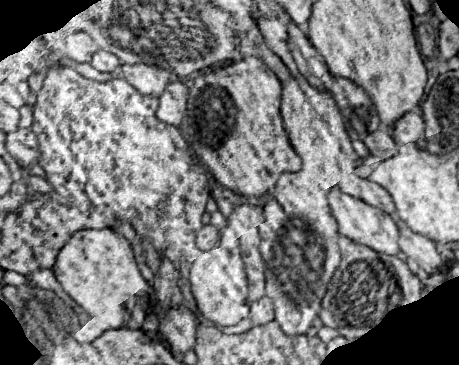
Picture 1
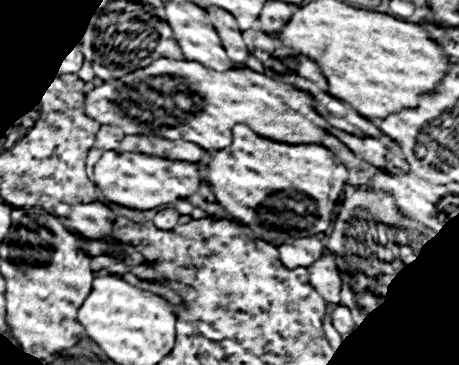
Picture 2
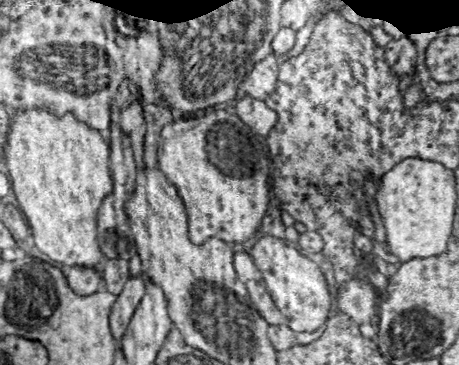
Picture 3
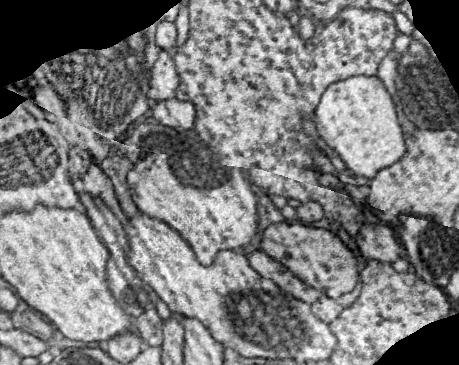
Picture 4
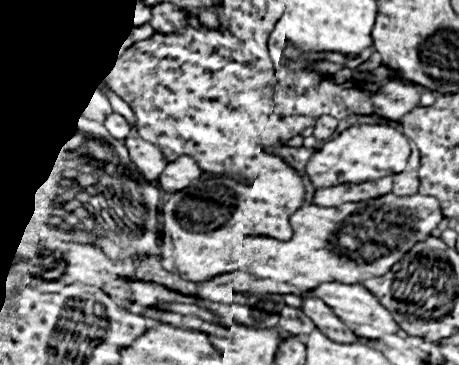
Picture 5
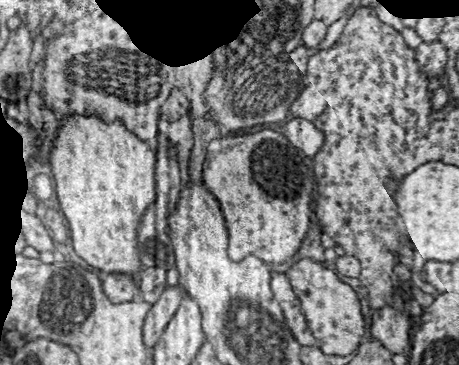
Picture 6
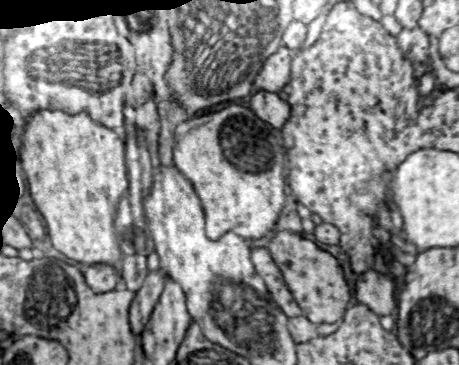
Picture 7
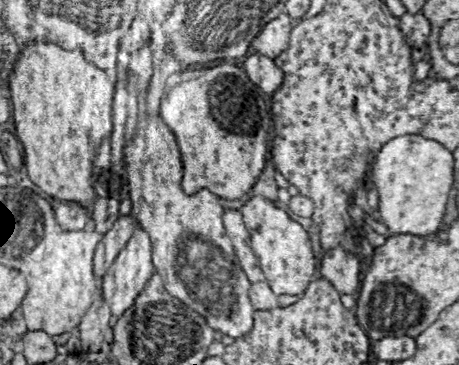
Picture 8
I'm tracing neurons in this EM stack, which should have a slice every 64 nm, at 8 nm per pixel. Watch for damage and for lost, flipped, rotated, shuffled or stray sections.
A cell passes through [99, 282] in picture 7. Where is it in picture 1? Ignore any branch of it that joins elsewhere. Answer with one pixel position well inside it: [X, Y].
[409, 129]

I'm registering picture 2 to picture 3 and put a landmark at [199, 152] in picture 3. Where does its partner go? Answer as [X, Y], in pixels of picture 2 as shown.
[305, 185]

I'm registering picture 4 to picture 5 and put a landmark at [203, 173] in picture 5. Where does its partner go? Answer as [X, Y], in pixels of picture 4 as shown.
[193, 129]

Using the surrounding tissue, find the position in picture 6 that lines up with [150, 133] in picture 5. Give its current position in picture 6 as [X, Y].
[314, 68]

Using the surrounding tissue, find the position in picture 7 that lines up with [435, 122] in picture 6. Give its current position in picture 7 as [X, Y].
[423, 109]

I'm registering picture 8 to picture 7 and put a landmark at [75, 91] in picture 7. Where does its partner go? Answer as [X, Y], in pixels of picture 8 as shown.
[71, 27]

